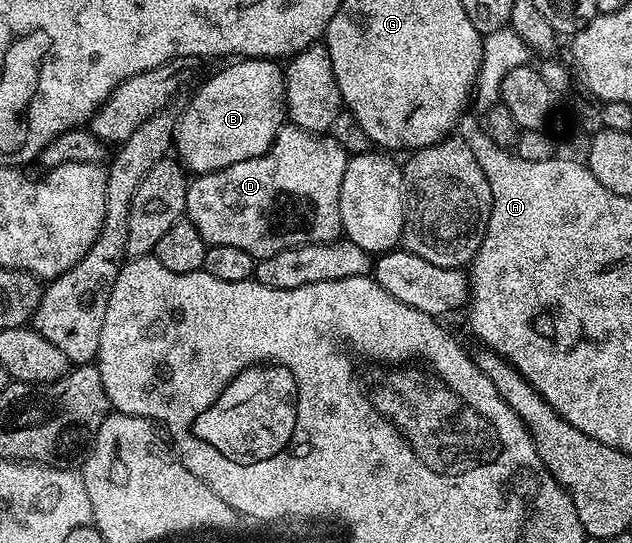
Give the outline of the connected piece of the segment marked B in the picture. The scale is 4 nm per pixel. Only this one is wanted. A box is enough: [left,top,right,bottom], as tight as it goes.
[173,58,287,173]

